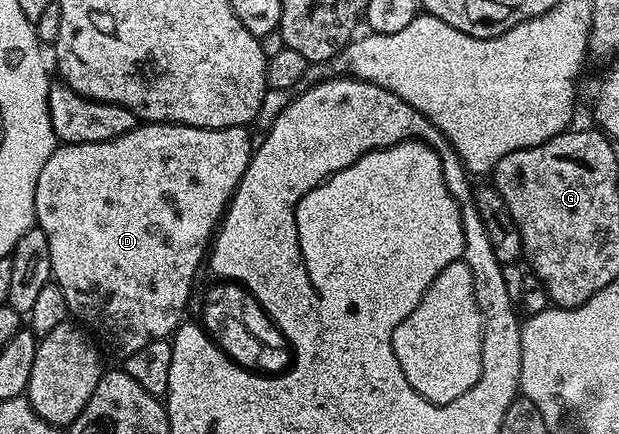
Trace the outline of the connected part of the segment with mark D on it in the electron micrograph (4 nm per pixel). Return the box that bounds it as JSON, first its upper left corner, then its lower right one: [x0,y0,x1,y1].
[35,123,255,355]

